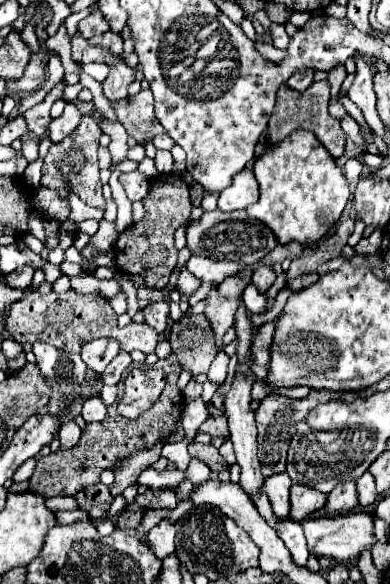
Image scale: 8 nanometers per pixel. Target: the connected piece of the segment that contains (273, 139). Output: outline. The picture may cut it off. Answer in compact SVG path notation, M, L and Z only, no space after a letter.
M327 78L315 82L315 86L303 90L303 92L297 92L297 90L293 92L293 90L289 90L287 84L281 84L281 90L277 90L275 110L269 118L269 142L277 144L295 130L309 130L317 136L317 140L329 150L329 154L333 158L339 158L343 154L343 148L345 148L345 132L341 130L339 120L333 118L327 110L329 90L331 90L331 86L329 86Z

